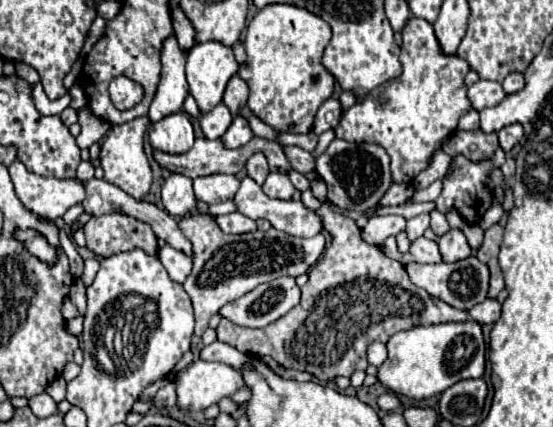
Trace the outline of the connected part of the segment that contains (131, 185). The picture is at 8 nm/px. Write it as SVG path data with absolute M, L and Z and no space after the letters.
M147 116L135 118L135 120L125 122L125 124L111 124L109 134L101 142L99 160L101 160L101 166L105 170L105 180L119 186L121 190L125 190L135 200L141 200L149 192L151 180L153 180L147 156L143 152L143 136L145 136L149 124L151 124L151 120Z

